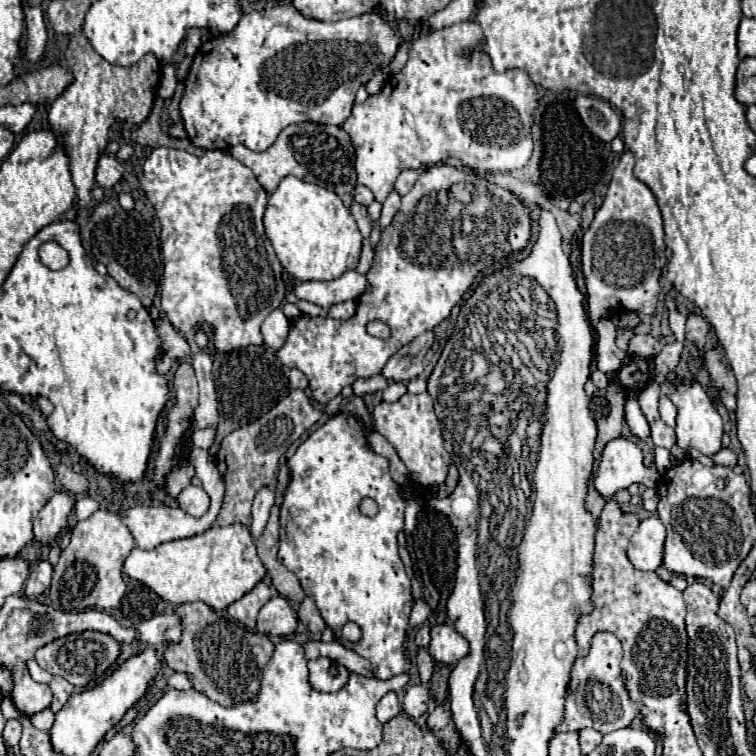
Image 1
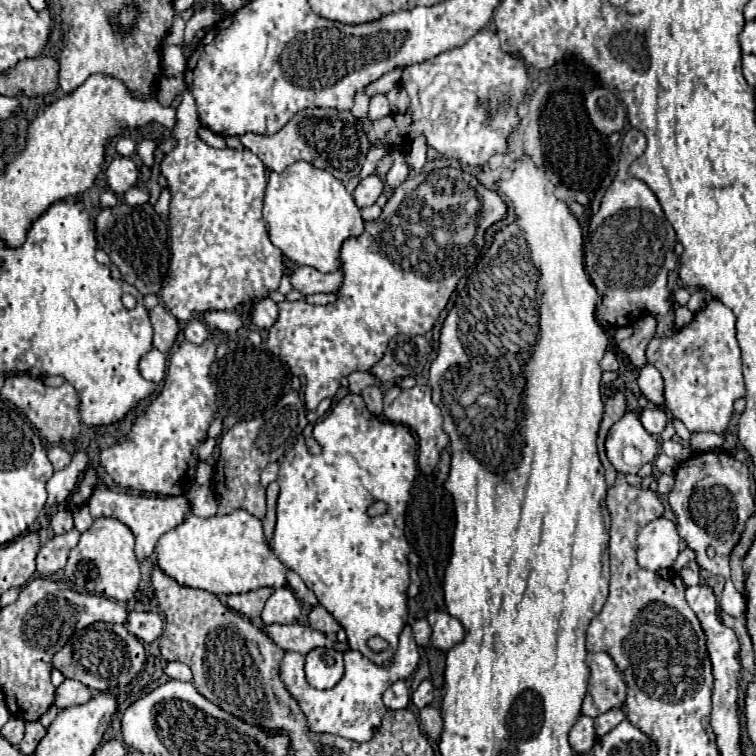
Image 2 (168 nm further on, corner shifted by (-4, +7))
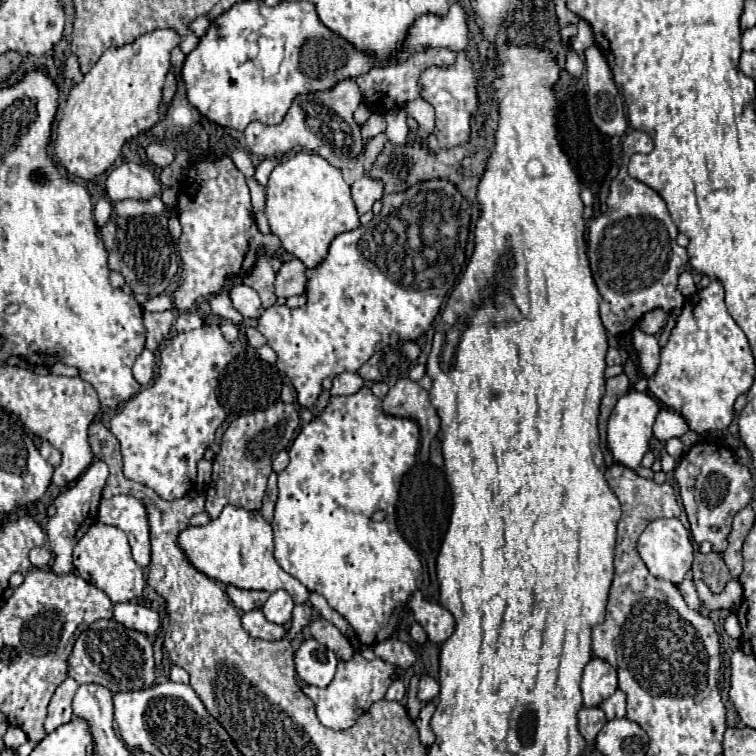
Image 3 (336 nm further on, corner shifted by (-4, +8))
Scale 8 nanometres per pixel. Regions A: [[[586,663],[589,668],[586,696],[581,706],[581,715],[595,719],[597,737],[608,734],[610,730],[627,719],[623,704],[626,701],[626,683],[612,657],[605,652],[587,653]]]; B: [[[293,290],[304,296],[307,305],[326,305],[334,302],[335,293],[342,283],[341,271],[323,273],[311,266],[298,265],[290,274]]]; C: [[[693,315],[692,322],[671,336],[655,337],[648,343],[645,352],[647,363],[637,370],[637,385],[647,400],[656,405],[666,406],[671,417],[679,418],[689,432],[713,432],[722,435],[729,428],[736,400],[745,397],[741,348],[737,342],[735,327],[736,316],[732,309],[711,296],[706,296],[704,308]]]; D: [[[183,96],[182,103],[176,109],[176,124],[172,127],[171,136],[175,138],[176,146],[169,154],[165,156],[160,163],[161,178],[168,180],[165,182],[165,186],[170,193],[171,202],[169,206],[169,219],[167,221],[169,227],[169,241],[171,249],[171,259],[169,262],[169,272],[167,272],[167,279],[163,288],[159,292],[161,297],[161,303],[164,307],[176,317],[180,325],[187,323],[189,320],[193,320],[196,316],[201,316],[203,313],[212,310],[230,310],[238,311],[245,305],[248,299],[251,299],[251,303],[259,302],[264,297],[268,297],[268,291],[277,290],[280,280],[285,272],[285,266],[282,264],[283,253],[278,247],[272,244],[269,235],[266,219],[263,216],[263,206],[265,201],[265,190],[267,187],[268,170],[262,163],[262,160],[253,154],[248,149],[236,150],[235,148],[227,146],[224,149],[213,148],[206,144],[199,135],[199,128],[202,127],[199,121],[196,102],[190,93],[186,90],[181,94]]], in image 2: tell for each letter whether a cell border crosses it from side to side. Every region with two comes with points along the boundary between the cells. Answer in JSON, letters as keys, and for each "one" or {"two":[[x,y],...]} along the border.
{"A":{"two":[[622,707],[612,707],[599,713],[594,718]]},"B":{"two":[[334,293],[316,292],[304,296]]},"C":{"two":[[647,363],[649,362],[661,375],[664,405]]},"D":"one"}

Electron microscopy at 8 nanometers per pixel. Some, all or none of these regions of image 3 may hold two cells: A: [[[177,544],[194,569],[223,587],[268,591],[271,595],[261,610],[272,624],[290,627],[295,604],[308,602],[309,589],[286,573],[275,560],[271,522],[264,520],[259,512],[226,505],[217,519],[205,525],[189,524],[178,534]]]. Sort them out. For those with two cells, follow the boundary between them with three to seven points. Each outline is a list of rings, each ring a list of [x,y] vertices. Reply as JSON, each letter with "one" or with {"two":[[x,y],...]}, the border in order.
{"A":{"two":[[270,593],[283,589],[295,603]]}}

